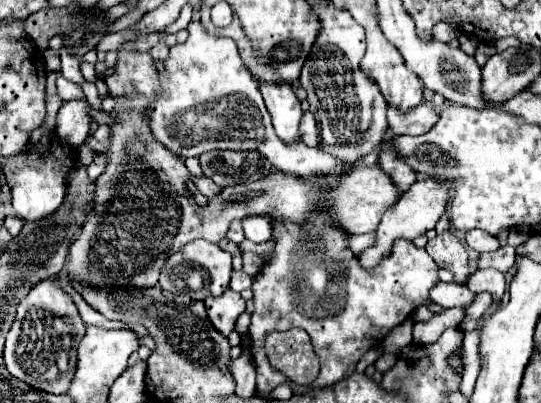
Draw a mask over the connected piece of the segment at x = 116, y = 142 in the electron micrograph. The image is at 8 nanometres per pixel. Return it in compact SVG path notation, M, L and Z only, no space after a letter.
M132 29L128 31L128 39L122 43L122 47L118 49L118 61L116 61L116 69L112 75L106 75L104 81L108 85L108 95L116 101L114 103L114 109L110 111L110 117L114 117L114 123L110 125L110 147L108 151L104 153L108 157L108 163L106 163L106 169L104 173L96 179L96 201L92 205L92 209L88 211L88 217L84 219L84 225L80 229L80 235L76 237L76 241L72 241L72 245L68 247L68 259L66 259L66 267L64 267L64 275L70 283L78 283L78 285L88 285L88 287L94 287L94 289L112 289L116 285L116 289L128 289L128 287L136 287L136 289L144 289L144 287L154 287L158 283L158 275L160 275L160 269L164 265L164 261L172 255L172 253L178 253L184 245L188 245L190 241L194 239L204 239L204 241L210 241L210 243L220 243L226 233L228 233L228 227L230 227L230 221L242 221L244 217L248 215L258 215L258 217L268 217L270 221L292 221L294 225L304 225L312 215L326 215L328 219L332 219L332 223L338 227L338 229L344 229L344 233L348 235L358 235L358 233L372 233L376 229L376 225L380 223L380 217L386 209L390 209L398 199L400 199L400 193L396 191L394 183L390 181L390 177L384 175L382 169L376 167L370 167L370 169L352 169L352 171L346 171L338 177L336 183L328 183L328 177L300 177L300 175L294 175L294 173L280 173L280 171L274 171L266 177L262 177L260 181L252 181L252 183L242 183L242 185L232 185L232 187L224 187L216 197L208 199L208 203L204 207L200 207L196 203L196 197L190 193L190 171L188 167L184 165L184 161L180 157L176 157L176 153L172 153L170 149L164 149L164 145L160 145L156 141L156 137L152 137L152 131L148 129L148 105L152 105L152 101L156 101L156 97L160 97L160 77L158 77L158 69L154 65L154 59L148 55L148 53L140 53L134 49L138 41L138 33Z

